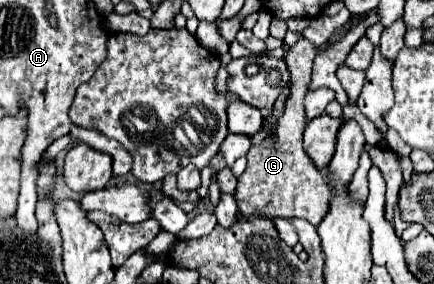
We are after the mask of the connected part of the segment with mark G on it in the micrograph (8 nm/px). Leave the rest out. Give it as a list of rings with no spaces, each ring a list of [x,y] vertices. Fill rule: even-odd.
[[[299,40],[289,48],[285,62],[291,72],[291,96],[285,106],[285,114],[281,122],[277,122],[277,142],[269,142],[269,138],[253,146],[247,154],[247,170],[239,176],[237,184],[237,206],[245,218],[257,216],[273,216],[273,218],[305,218],[313,226],[321,222],[325,210],[329,206],[329,184],[325,180],[325,172],[315,168],[311,158],[305,154],[301,138],[305,130],[305,110],[303,96],[307,94],[309,74],[315,58],[315,44],[309,40]]]

